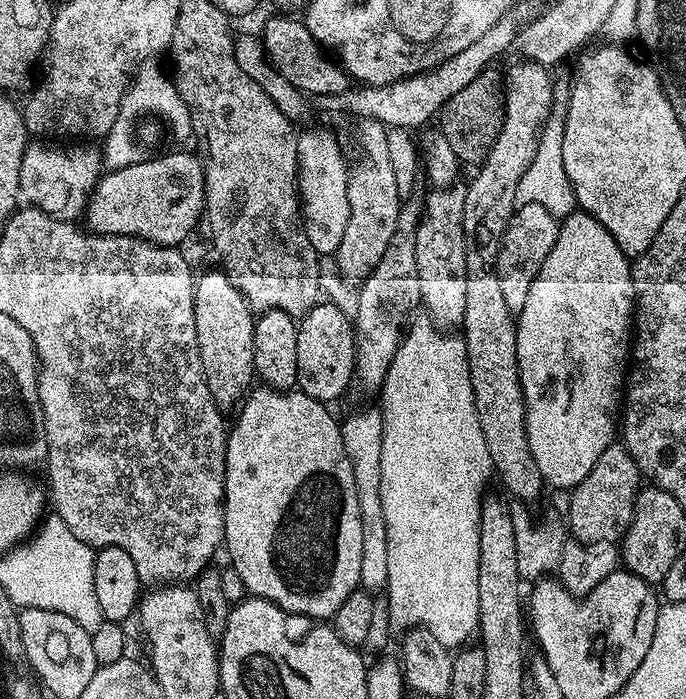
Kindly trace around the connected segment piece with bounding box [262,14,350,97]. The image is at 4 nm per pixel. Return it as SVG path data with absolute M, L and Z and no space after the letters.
M276 14L264 24L262 41L267 56L267 61L282 74L287 82L293 84L297 90L309 97L320 94L338 94L350 86L350 77L339 63L325 49L321 48L318 41L310 34L303 19L291 20L291 15Z

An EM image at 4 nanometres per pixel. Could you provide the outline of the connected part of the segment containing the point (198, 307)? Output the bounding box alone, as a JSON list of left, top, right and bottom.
[194,272,254,410]

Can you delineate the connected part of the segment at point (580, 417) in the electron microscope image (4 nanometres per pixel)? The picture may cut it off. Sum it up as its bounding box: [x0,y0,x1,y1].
[515,211,636,489]

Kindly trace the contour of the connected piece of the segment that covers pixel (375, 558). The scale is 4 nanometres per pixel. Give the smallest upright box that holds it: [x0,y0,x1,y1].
[341,409,389,592]

